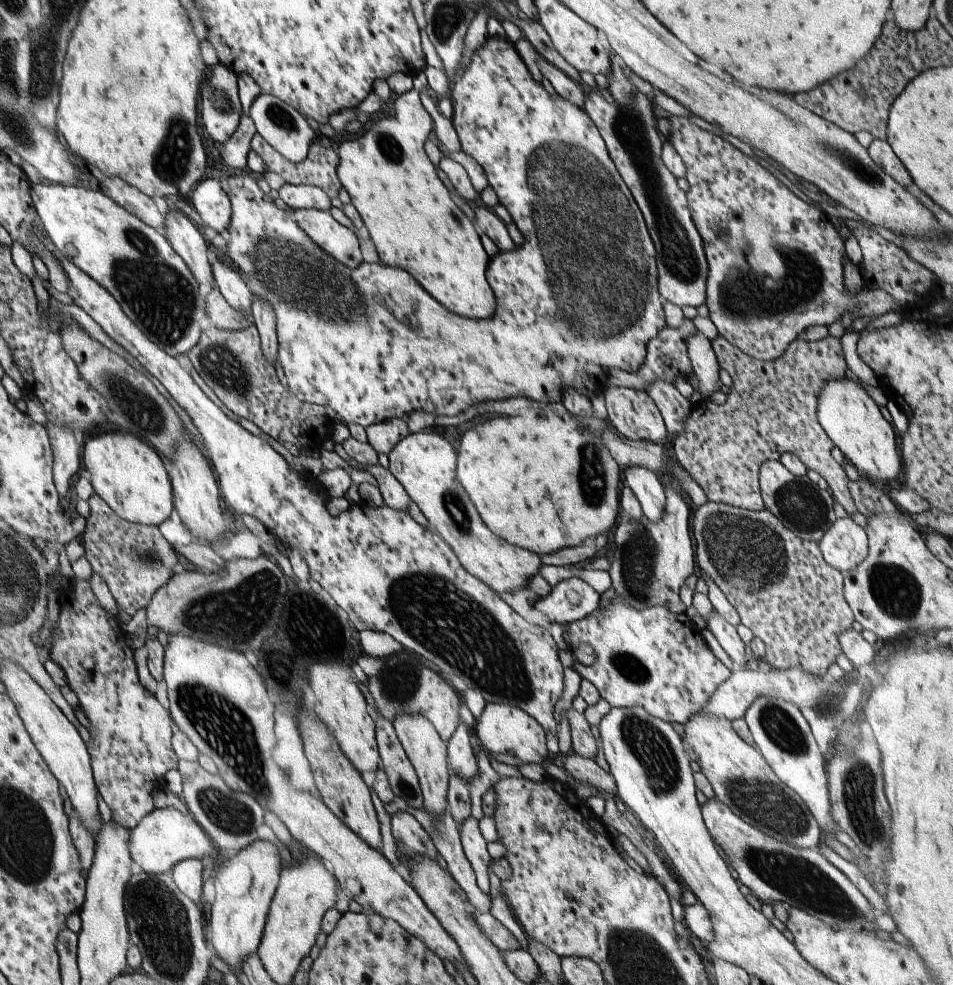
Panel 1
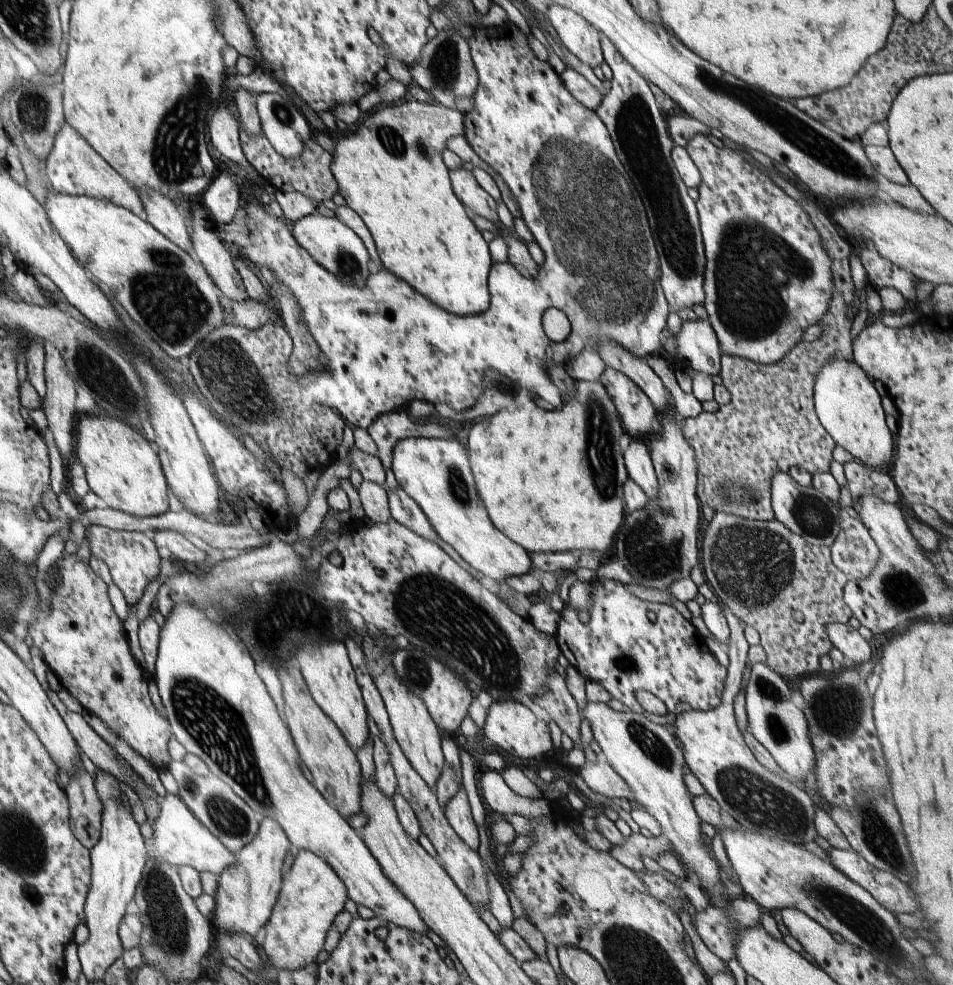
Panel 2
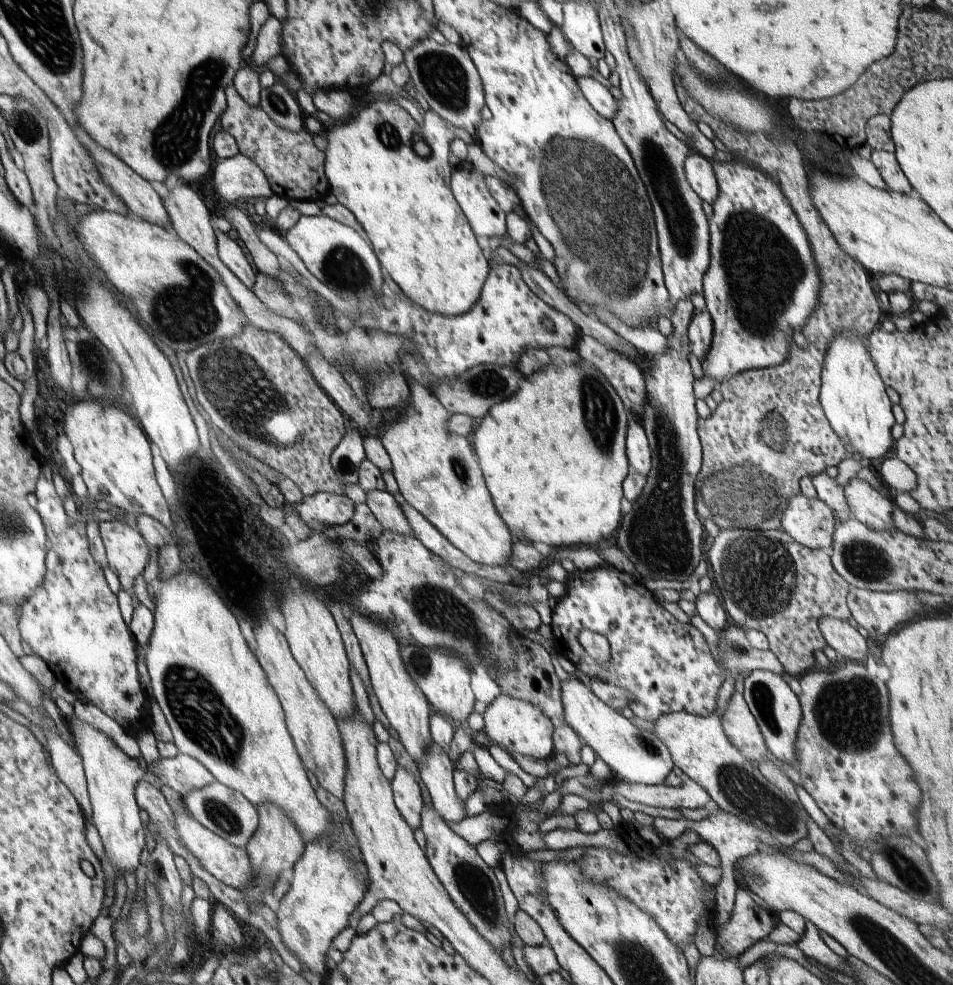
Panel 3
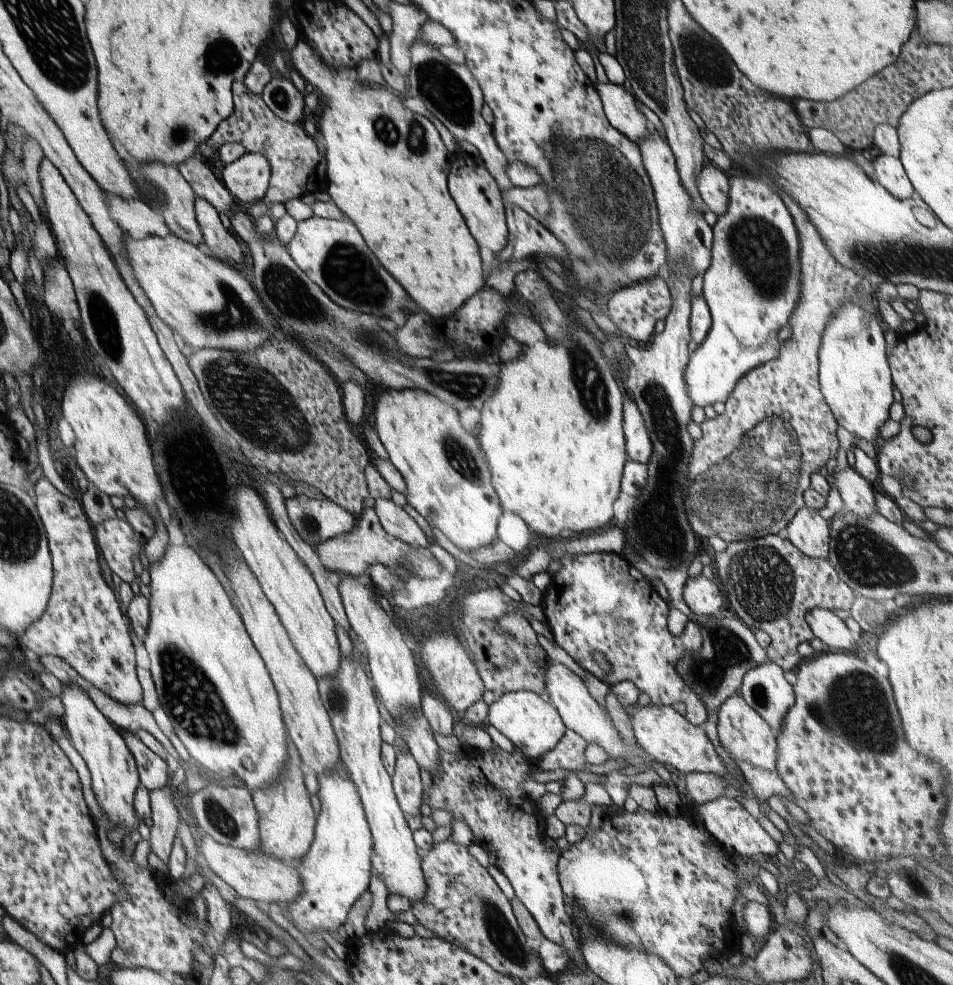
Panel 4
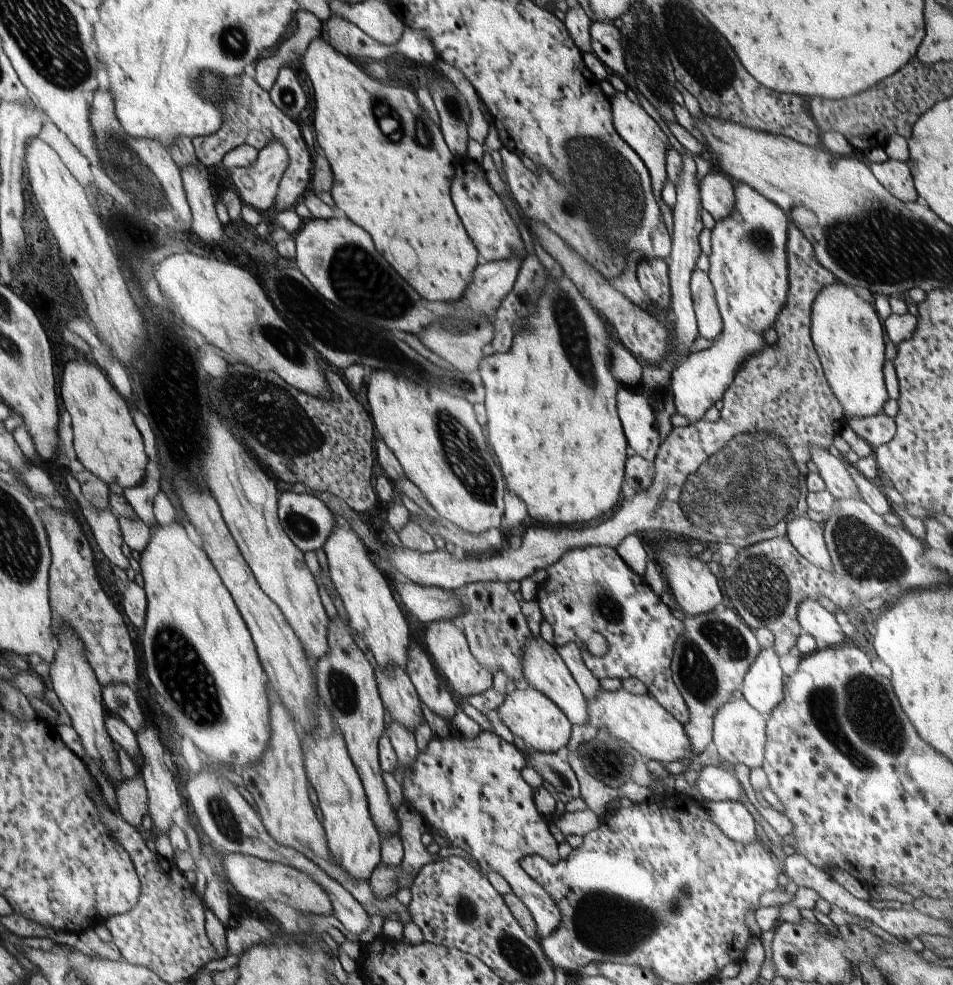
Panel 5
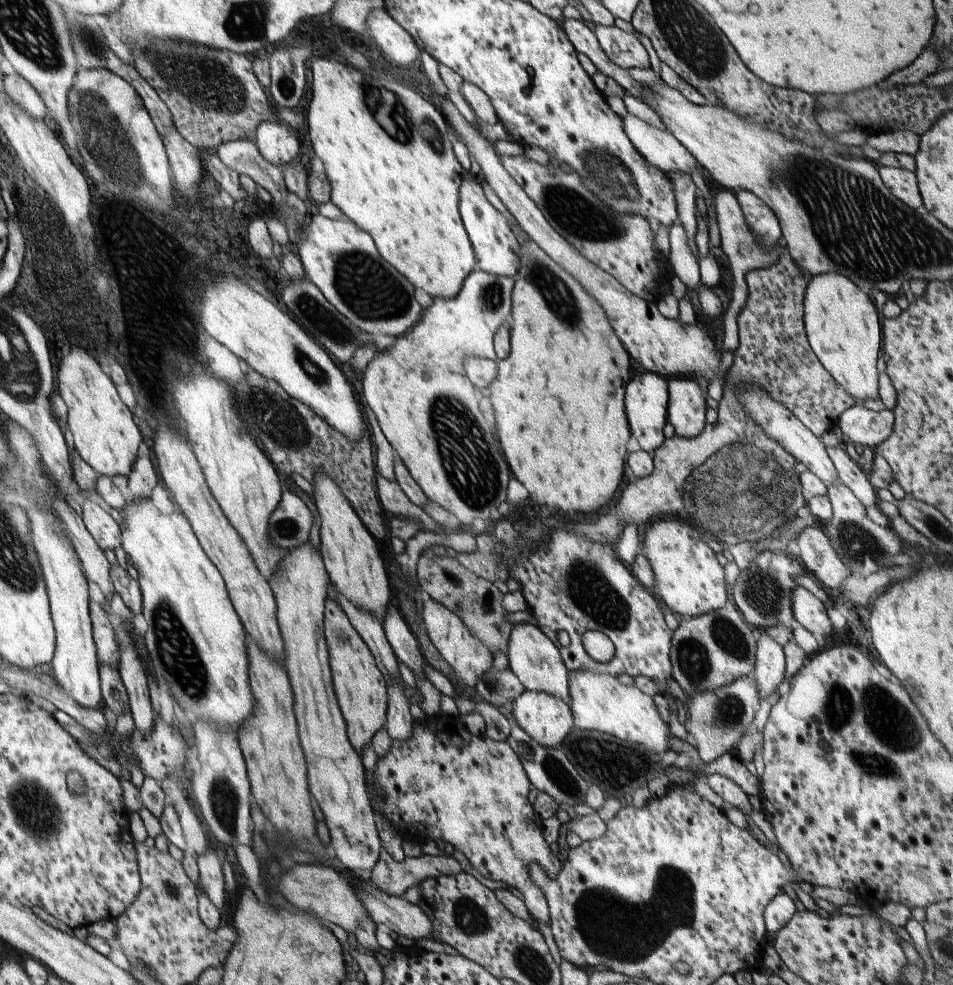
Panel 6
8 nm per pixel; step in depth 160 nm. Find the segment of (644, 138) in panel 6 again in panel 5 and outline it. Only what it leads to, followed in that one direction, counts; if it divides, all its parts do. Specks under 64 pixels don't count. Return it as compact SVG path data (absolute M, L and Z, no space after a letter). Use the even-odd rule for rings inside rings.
M616 93L616 96L610 97L611 109L613 114L613 125L616 132L640 155L640 158L647 166L651 174L653 193L660 212L664 219L666 229L672 237L674 234L673 214L668 205L662 200L662 184L667 181L667 149L670 146L668 136L660 129L658 122L654 121L646 111L638 104L630 101L625 93Z

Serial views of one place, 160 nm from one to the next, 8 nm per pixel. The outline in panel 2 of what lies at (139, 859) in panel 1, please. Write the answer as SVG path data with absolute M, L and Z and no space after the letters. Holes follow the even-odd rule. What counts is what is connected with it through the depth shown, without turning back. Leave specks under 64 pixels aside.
M166 793L159 804L160 814L152 825L153 838L150 840L152 856L171 865L190 865L198 872L212 872L217 878L226 868L237 863L237 855L230 852L194 813L179 795Z

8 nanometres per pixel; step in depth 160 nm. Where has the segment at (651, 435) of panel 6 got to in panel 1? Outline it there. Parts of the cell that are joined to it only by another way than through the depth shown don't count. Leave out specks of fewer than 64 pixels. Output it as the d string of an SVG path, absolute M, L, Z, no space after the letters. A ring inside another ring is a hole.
M638 465L622 470L627 485L640 501L644 516L652 522L662 518L666 495L664 482L653 470Z

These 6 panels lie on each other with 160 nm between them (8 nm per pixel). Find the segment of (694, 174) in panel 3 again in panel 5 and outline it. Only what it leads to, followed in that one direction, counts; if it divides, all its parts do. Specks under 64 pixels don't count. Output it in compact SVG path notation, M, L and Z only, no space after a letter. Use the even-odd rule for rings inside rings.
M718 169L715 174L707 174L701 180L699 193L703 209L709 212L710 216L712 216L716 222L725 219L732 212L735 203L735 192L732 182L730 182L728 176L722 174Z

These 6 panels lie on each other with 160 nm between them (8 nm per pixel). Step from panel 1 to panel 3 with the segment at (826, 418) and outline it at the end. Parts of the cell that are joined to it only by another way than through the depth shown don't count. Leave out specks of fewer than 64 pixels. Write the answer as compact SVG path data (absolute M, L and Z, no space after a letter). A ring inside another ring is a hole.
M840 331L832 339L832 342L829 342L821 370L820 402L830 426L844 443L844 446L852 445L857 458L869 458L873 463L878 464L891 455L894 443L891 430L896 423L892 413L893 405L886 393L887 386L869 353L868 340L868 335L857 335L852 331Z

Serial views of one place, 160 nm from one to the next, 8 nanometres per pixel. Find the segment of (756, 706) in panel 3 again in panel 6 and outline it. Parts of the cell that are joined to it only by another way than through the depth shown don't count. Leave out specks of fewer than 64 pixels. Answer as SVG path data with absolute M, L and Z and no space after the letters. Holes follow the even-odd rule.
M756 630L755 670L753 672L761 699L770 696L784 680L783 646L765 631Z

